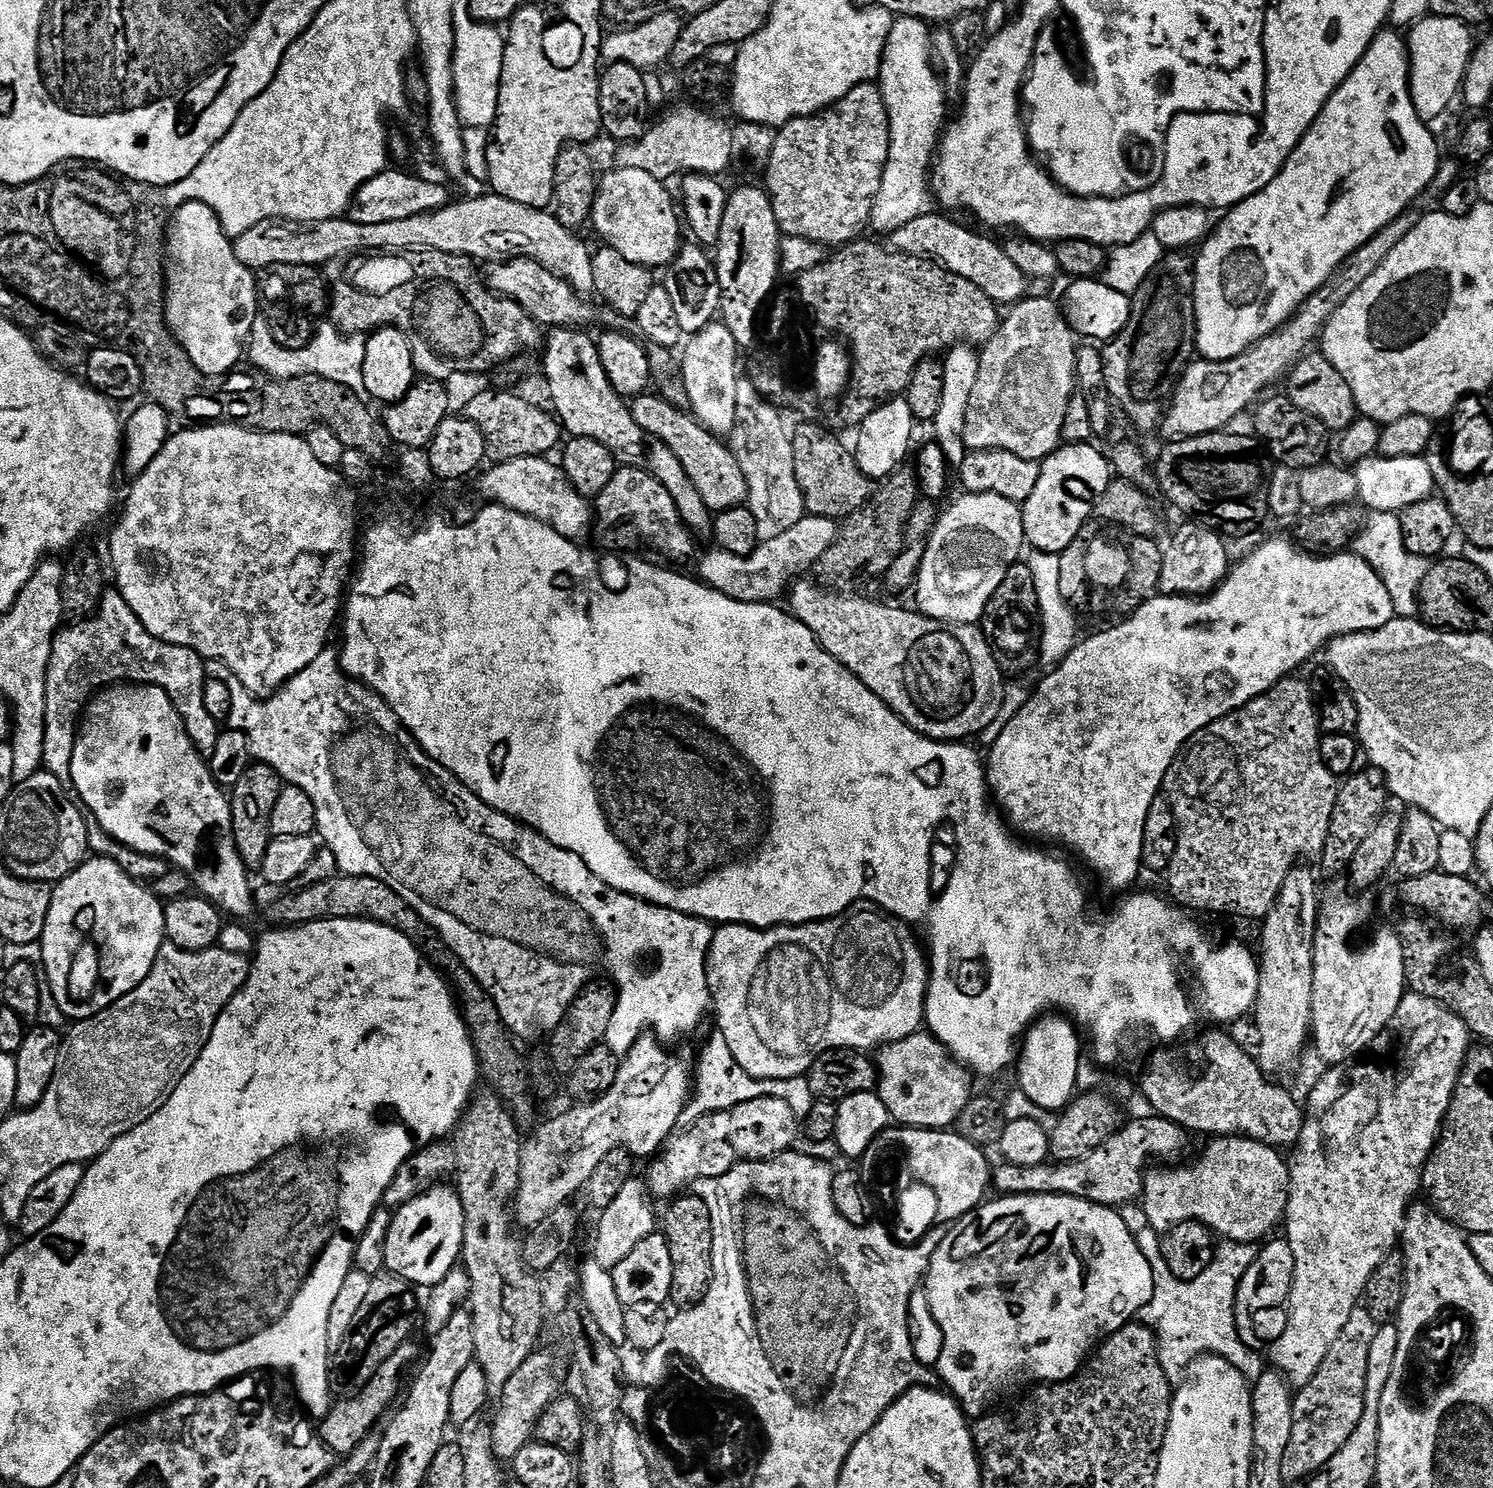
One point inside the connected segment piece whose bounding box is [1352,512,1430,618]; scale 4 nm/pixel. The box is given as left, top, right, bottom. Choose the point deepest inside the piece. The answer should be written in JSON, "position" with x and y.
{"position":[1379,543]}

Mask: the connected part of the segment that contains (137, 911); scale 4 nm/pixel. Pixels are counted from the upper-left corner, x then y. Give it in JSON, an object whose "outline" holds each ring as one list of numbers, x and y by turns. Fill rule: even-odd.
{"outline":[[89,858,52,888,52,901,50,902,50,910,46,914,46,926,44,927,42,937,42,945,44,944,44,968,42,967,42,972,45,977,48,975,48,982,46,978,47,991,52,991,52,1000,56,1003,57,1010,68,1019,68,1022,89,1020,98,1014,102,1014,111,1004,118,1002,126,994,130,994,130,990,138,987,150,974,150,970,160,953,160,947,166,942,164,935,164,904,161,897,157,896,155,891,148,889,147,892,143,886,145,885,139,879,129,875,115,860,109,858]]}

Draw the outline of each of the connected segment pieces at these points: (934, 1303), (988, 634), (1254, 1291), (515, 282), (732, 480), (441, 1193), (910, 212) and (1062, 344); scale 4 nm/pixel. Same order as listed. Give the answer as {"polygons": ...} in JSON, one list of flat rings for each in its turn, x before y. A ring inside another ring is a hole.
{"polygons":[[[1005,1196,996,1198,993,1204,981,1204,973,1215,965,1216,953,1228,956,1228,953,1232,944,1232,944,1241,938,1246,930,1262,926,1273,926,1288,928,1284,928,1308,940,1327,941,1338,944,1339,944,1345,940,1348,940,1376,945,1384,943,1387,969,1418,989,1415,999,1400,1006,1399,1011,1392,1016,1392,1019,1388,1028,1390,1033,1386,1062,1384,1071,1380,1108,1337,1133,1323,1152,1301,1156,1289,1152,1273,1153,1261,1148,1261,1147,1254,1140,1249,1141,1241,1130,1234,1115,1208,1091,1204,1089,1200,1073,1196]],[[1017,562,1006,571,1006,578,990,598,982,619,982,631,992,651,1009,673,1037,666,1040,657,1041,624,1034,576,1027,562]],[[1269,1239,1257,1251,1253,1265,1246,1270,1237,1290,1238,1334,1246,1347,1250,1347,1258,1353,1263,1353,1266,1348,1266,1340,1264,1344,1263,1338,1260,1337,1260,1315,1263,1312,1272,1312,1275,1308,1283,1309,1288,1303,1288,1295,1292,1293,1292,1283,1294,1282,1294,1250,1290,1250,1287,1239,1276,1239]],[[526,259,505,260,491,265,486,272,486,283,497,296,512,300,522,311,541,326,549,329,569,326,588,326,595,318,596,312,587,304,581,293,573,291,566,281,560,279,550,270,546,270,538,262],[548,324,548,325,547,325]],[[659,394,637,396,631,401,632,417,642,426,645,437,660,440,682,462,682,470,690,474,690,482,702,496,702,502,713,512,741,507,748,498,748,483,731,447,719,444,715,435,701,426,687,411,676,408]],[[432,1186,422,1196,413,1195,405,1204,395,1209,390,1226,390,1234,386,1236,386,1262,385,1269,391,1275,400,1276,410,1285,417,1289,431,1290,450,1274,461,1259,464,1251,464,1211,460,1194,455,1187,440,1188]],[[913,16,894,20,881,58,878,87,884,96,890,122,890,154,882,174,882,186,872,207,870,228,891,234,906,226,906,222,929,215,934,208,930,173,946,127,946,89,932,66,932,38,925,21]],[[1036,296,1025,298,1011,309,1012,312,1003,317,1000,321,1000,328,994,334,994,338,983,345,982,351,979,353,980,365,978,366,978,380,975,383,974,390,971,391,970,404,966,411,965,426,965,446,968,450,974,452,1009,452,1010,454,1018,454,1018,458,1026,458,1027,460,1035,460,1043,462,1047,456,1052,455,1057,448,1061,447,1062,441,1062,422,1066,422,1066,410,1070,406,1072,397,1078,388,1076,379,1076,350,1078,347,1077,337,1069,326,1059,303,1056,304,1052,300,1047,300,1044,296]]]}

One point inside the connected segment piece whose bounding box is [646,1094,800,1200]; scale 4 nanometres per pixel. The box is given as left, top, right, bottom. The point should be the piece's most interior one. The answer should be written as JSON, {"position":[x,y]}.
{"position":[766,1128]}

